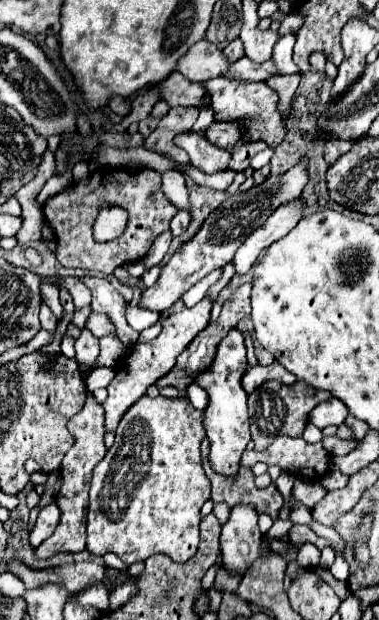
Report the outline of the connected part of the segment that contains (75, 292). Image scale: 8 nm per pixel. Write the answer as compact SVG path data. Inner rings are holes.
M63 280L61 288L67 288L71 292L75 308L85 308L85 306L91 304L91 290L83 282L67 282L67 280Z

